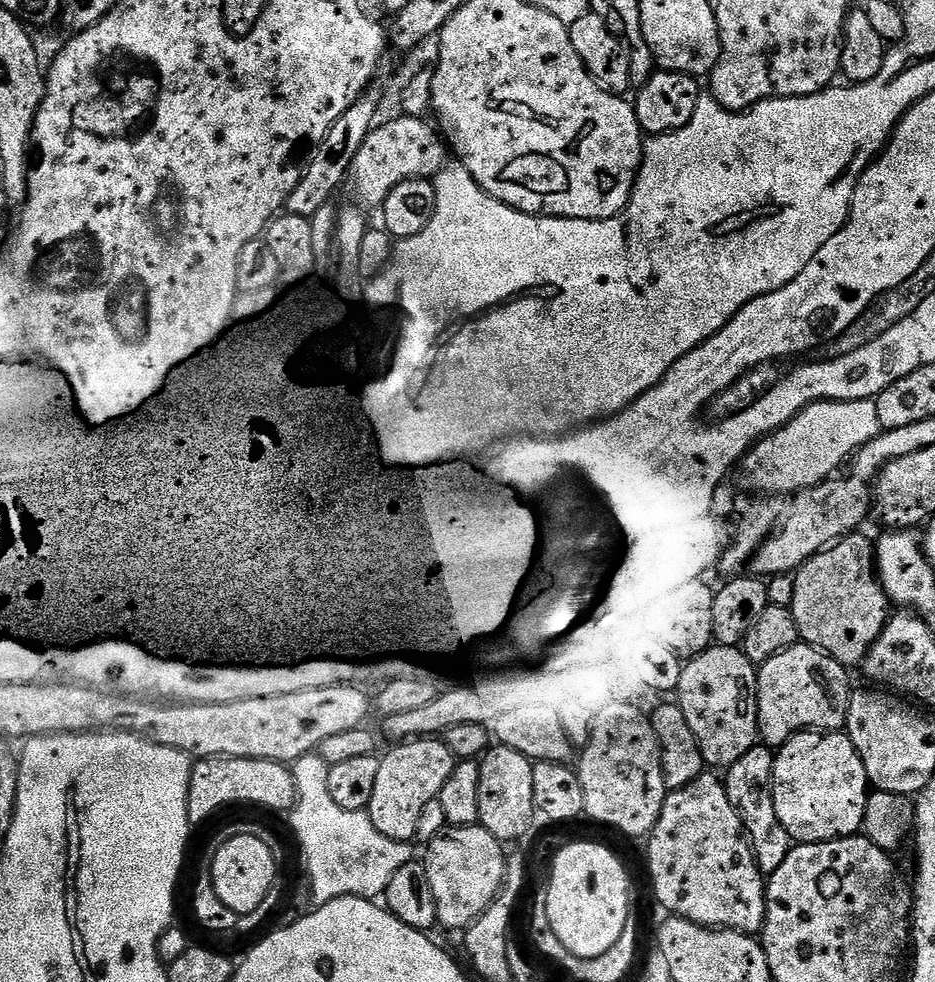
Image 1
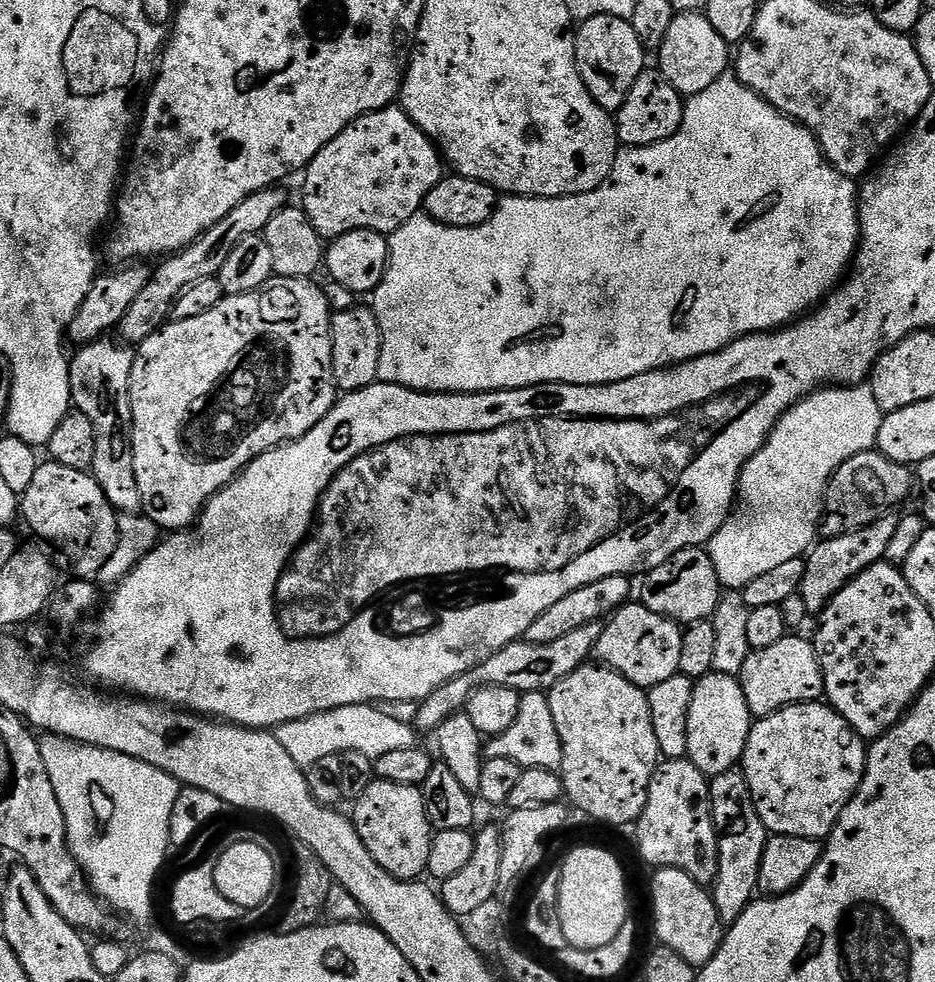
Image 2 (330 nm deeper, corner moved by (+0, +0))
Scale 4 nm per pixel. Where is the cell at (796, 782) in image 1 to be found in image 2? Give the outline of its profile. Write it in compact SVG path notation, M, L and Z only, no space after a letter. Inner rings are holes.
M809 702L780 708L753 723L746 742L742 771L769 833L824 842L831 836L842 810L858 790L867 760L866 741L848 725L846 718L839 716L827 703Z

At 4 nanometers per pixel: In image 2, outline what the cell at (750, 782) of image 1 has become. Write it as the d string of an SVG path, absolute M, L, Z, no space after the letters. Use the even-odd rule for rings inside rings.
M733 770L711 777L708 789L718 842L718 874L716 881L710 885L710 891L718 918L726 926L731 926L757 899L760 886L758 870L762 870L762 854L770 833L758 814L743 771Z

